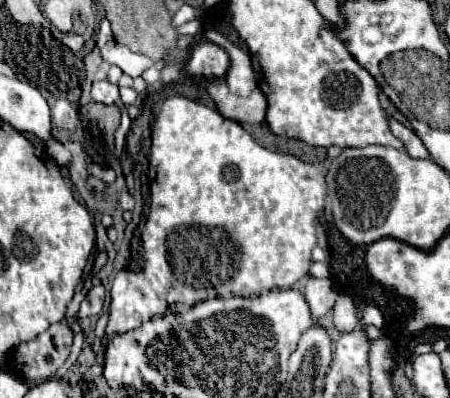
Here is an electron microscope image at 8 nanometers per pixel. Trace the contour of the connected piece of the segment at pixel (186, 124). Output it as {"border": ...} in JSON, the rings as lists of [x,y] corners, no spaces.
{"border":[[[173,96],[167,98],[157,114],[157,120],[152,127],[151,134],[151,150],[149,150],[149,164],[151,168],[148,172],[150,181],[151,203],[150,212],[145,228],[141,232],[141,240],[143,240],[143,250],[145,250],[145,266],[139,272],[131,272],[123,269],[117,272],[113,286],[111,286],[111,308],[109,308],[109,324],[107,324],[107,332],[103,338],[103,344],[107,340],[109,334],[123,334],[133,330],[135,326],[139,326],[143,320],[149,320],[155,314],[165,314],[167,308],[171,304],[183,304],[183,306],[193,306],[201,300],[209,300],[215,296],[225,296],[225,294],[235,294],[235,296],[251,296],[251,294],[259,294],[263,290],[271,290],[271,288],[291,288],[297,280],[301,280],[311,266],[311,250],[317,244],[317,236],[315,236],[315,220],[317,220],[317,212],[323,210],[325,204],[325,164],[317,162],[317,164],[309,164],[303,162],[301,158],[293,156],[293,154],[283,154],[283,152],[273,152],[267,150],[263,146],[259,146],[253,136],[249,132],[245,132],[237,122],[223,118],[217,110],[193,102],[189,98],[183,96]]]}

